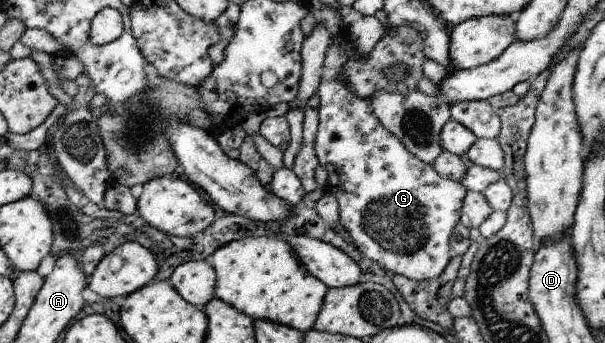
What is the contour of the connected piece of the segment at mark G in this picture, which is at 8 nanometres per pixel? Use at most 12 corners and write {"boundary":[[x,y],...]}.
{"boundary":[[327,47],[315,153],[339,224],[440,276],[467,188],[418,160]]}

